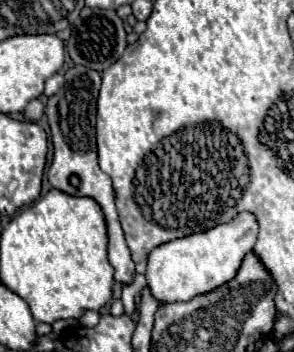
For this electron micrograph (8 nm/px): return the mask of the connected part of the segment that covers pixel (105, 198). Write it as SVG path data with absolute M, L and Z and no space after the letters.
M76 65L66 71L64 87L48 97L46 117L50 123L52 143L54 143L54 159L48 169L48 181L54 189L74 195L74 197L90 197L94 199L104 213L106 229L108 229L108 261L114 267L114 279L118 283L130 283L136 275L134 261L130 259L130 251L124 241L124 233L118 221L118 213L114 207L114 189L110 177L98 165L96 153L96 101L100 91L100 73L82 65Z

